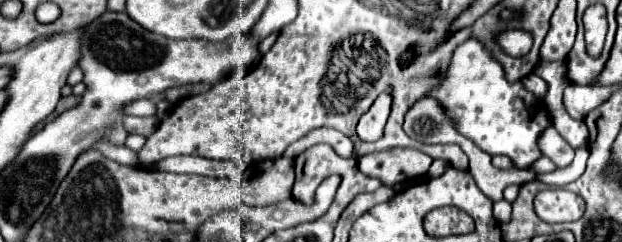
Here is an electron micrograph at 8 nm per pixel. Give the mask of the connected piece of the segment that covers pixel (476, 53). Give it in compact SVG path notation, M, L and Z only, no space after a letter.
M468 38L454 50L446 74L442 74L440 82L426 96L440 102L454 128L482 152L508 156L514 168L530 168L542 156L538 138L552 126L548 106L540 104L540 98L530 94L522 82L508 82L504 68L478 38Z

